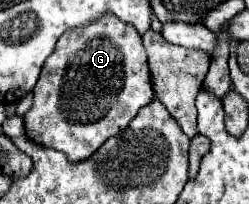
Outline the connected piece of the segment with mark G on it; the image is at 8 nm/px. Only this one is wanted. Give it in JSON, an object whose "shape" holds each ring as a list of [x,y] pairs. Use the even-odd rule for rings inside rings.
{"shape":[[[104,16],[78,32],[66,32],[46,60],[34,88],[34,102],[22,116],[26,138],[62,150],[72,162],[86,160],[110,136],[124,130],[142,106],[152,102],[148,72],[146,50],[136,28],[114,16]]]}

